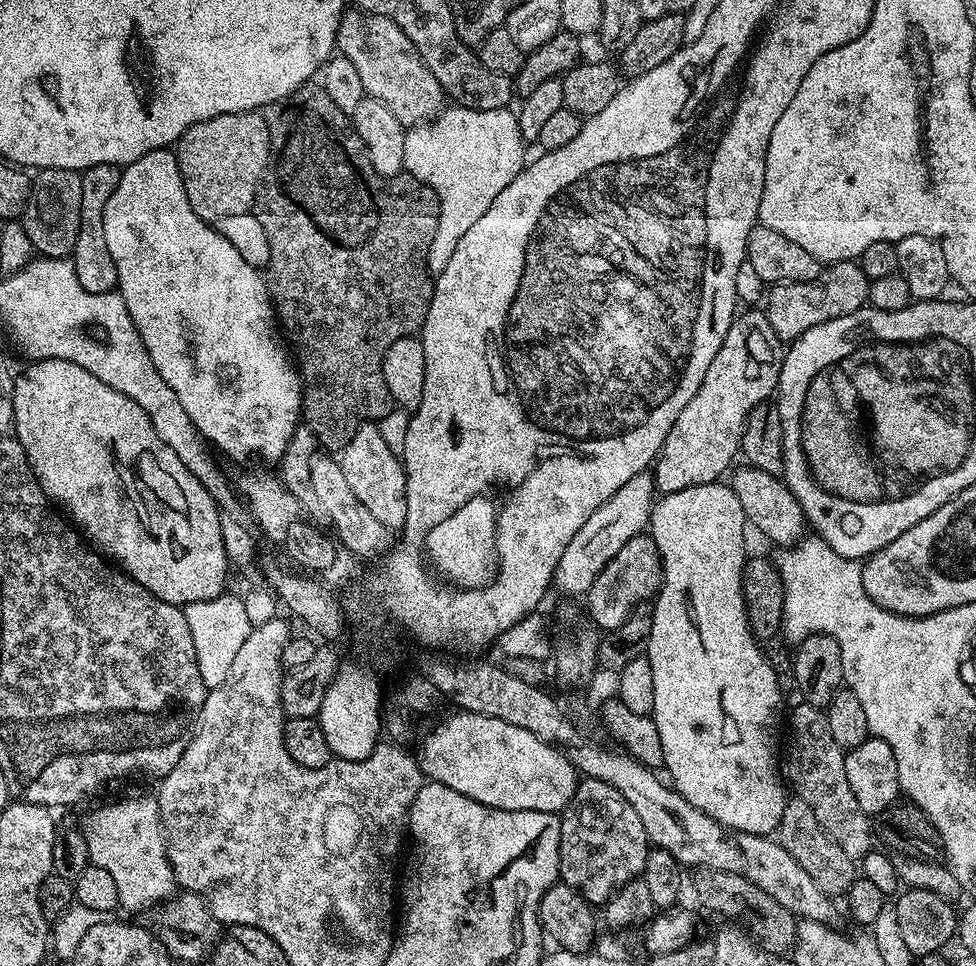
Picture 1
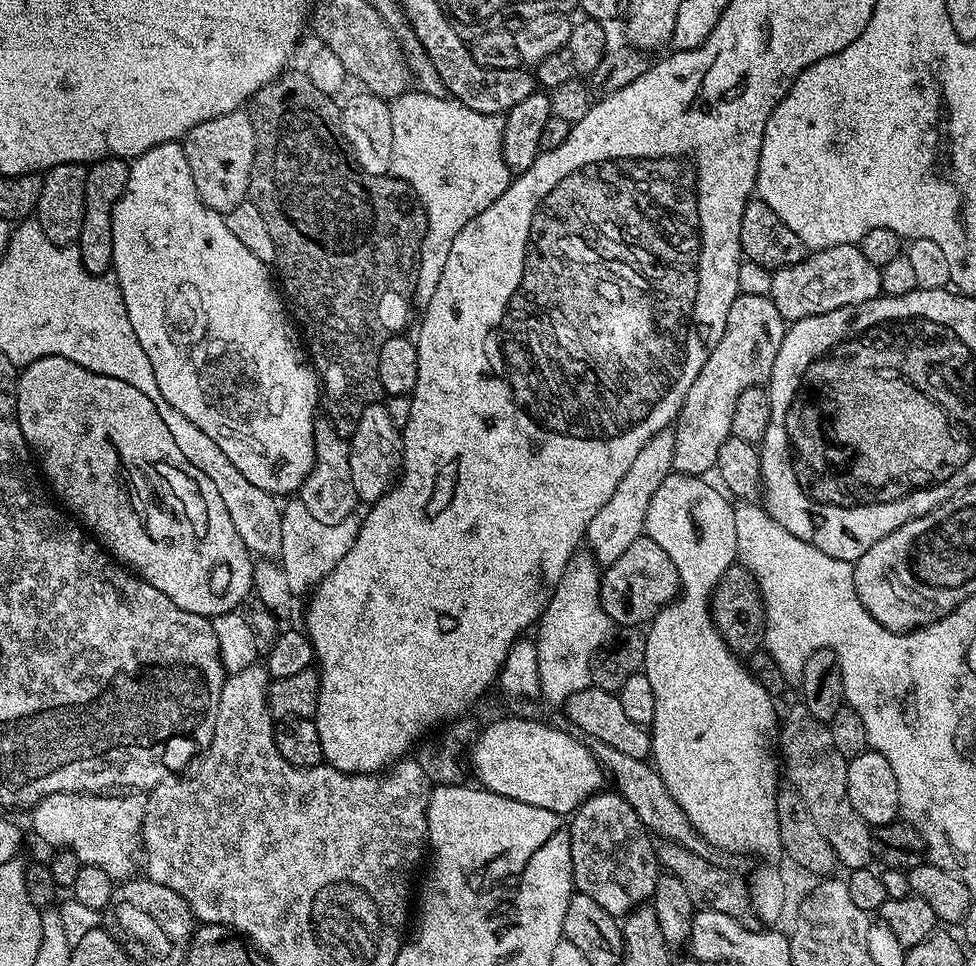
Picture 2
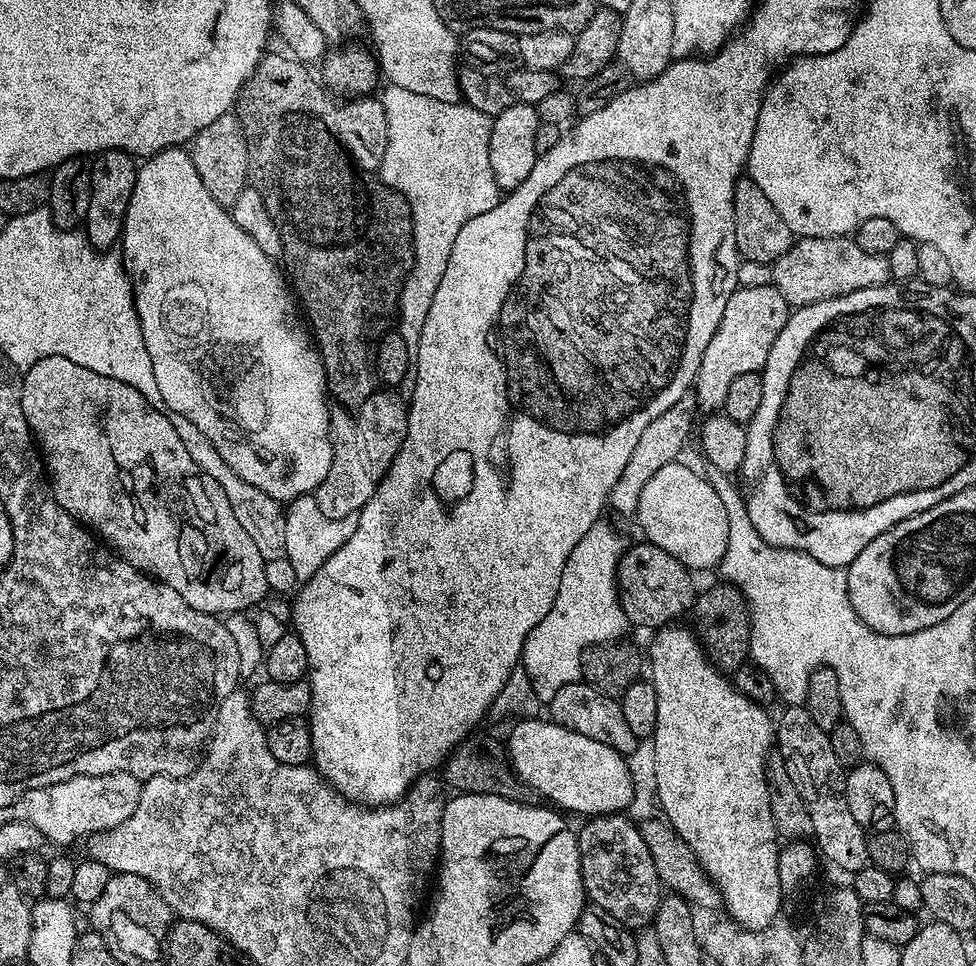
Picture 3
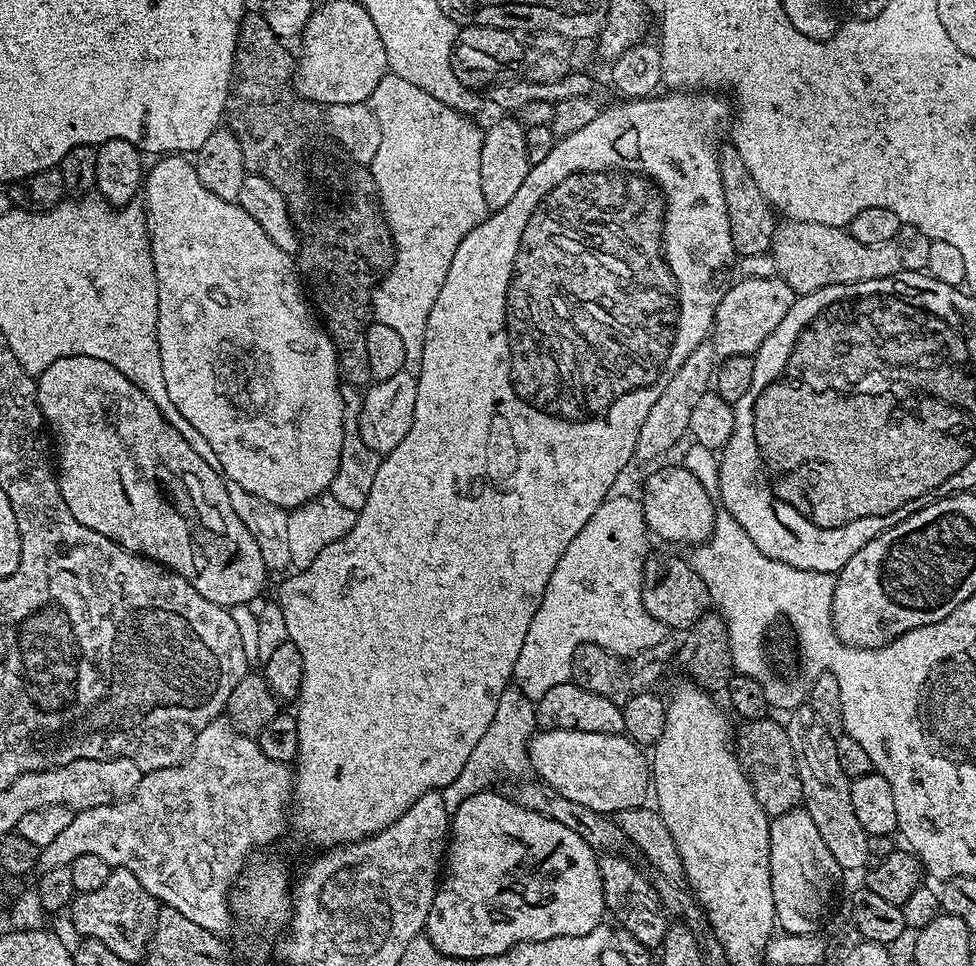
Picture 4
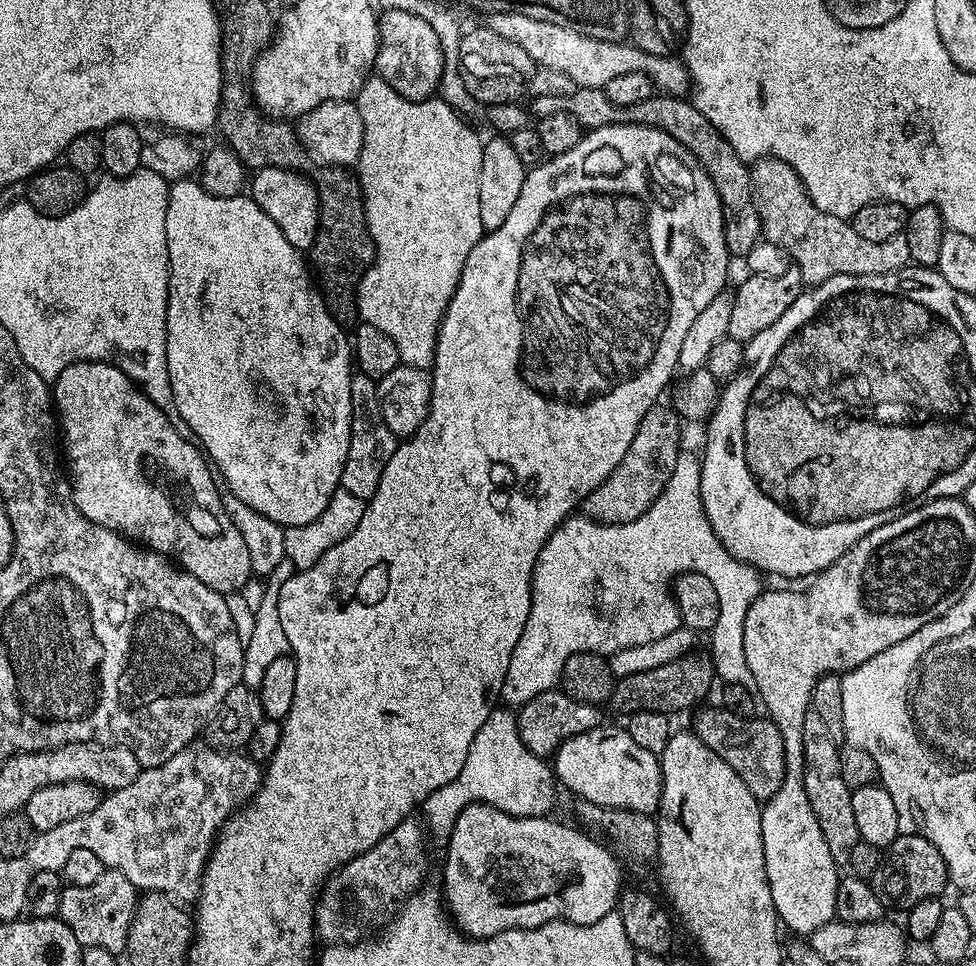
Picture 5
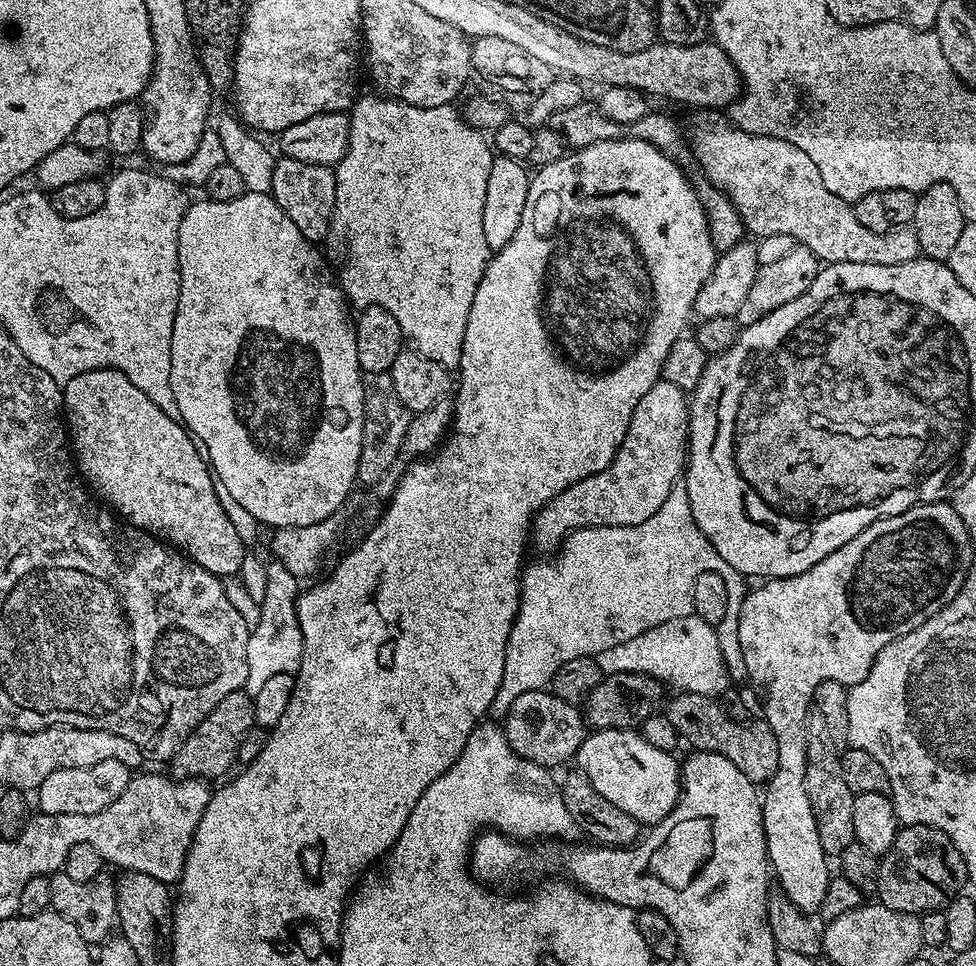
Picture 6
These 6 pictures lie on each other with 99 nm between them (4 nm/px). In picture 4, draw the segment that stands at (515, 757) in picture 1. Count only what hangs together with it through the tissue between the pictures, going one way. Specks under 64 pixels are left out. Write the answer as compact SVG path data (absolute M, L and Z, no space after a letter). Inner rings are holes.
M582 730L537 731L528 744L531 771L558 794L595 812L615 814L639 808L650 796L650 764L639 744L621 734L590 734Z

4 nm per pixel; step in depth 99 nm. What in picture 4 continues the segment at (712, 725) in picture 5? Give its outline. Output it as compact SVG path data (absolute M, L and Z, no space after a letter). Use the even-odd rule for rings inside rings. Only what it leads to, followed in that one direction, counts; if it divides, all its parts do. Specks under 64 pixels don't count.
M772 719L749 720L743 725L744 729L741 732L739 729L734 736L736 757L740 759L742 770L748 775L754 798L758 798L758 806L762 806L762 810L768 813L769 817L781 816L801 807L804 799L787 727L781 721L779 724Z

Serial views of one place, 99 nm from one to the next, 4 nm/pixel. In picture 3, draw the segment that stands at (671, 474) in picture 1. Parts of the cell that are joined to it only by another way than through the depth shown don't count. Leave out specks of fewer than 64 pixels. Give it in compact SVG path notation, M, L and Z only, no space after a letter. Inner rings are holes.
M773 283L766 286L737 287L736 291L730 294L726 310L722 310L722 322L718 322L718 330L714 330L714 338L710 338L710 346L706 346L706 354L702 354L702 362L696 371L694 395L696 407L701 413L712 414L723 409L726 390L730 390L730 382L734 382L734 378L742 374L763 373L766 358L770 358L770 346L774 346L774 338L782 334L782 326L786 326L789 315L790 305Z

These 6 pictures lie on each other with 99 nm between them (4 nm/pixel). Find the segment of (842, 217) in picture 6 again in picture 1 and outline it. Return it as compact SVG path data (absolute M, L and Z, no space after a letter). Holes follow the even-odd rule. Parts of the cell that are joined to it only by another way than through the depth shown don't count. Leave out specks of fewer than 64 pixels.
M843 260L837 264L827 265L820 276L810 282L773 284L766 296L766 311L770 326L774 326L774 334L778 334L781 342L796 340L802 334L806 334L810 326L830 322L834 318L865 307L868 304L869 283L868 275L856 260Z

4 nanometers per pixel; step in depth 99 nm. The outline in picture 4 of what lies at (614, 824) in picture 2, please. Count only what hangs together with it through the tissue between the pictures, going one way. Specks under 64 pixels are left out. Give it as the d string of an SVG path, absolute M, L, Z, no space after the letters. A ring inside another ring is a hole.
M611 854L601 855L598 859L598 870L602 874L602 898L609 917L613 916L619 927L626 929L642 946L653 950L659 949L660 943L666 938L666 930L670 917L665 912L658 894L654 890L651 879L646 875L643 867L637 865L624 856Z

